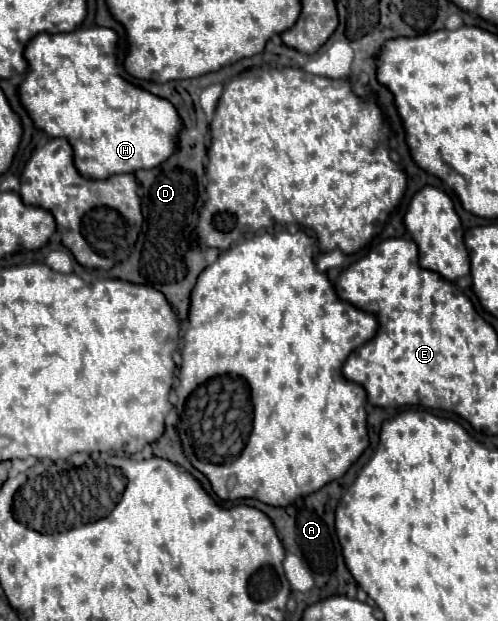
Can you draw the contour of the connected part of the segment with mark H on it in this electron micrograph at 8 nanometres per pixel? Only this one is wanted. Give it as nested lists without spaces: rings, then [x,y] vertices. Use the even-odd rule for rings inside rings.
[[[107,27],[75,29],[71,33],[41,33],[25,49],[29,61],[29,75],[19,87],[21,103],[29,111],[37,127],[51,137],[67,137],[75,151],[75,167],[89,179],[107,179],[115,173],[135,173],[139,169],[153,169],[177,151],[177,135],[183,131],[183,121],[175,105],[157,97],[117,73],[117,33]]]

